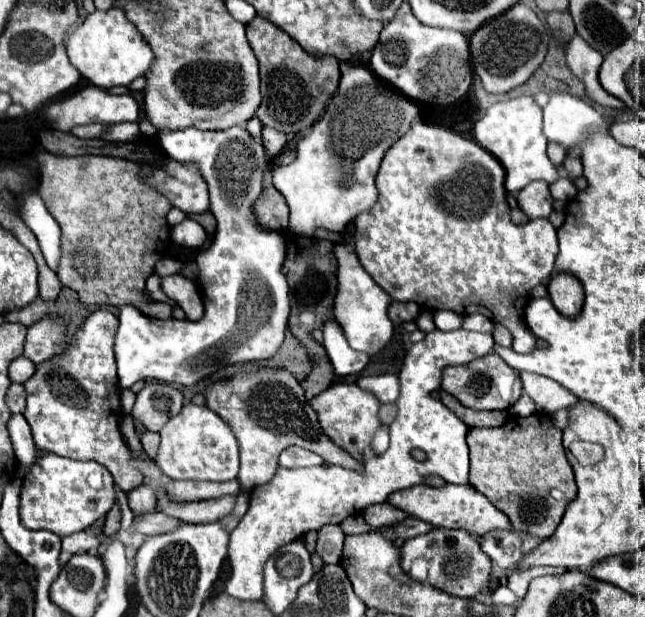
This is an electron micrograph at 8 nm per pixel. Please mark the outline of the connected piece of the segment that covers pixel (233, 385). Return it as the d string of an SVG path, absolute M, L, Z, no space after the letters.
M263 366L259 370L237 372L227 380L207 384L205 402L229 424L231 432L239 442L241 468L237 480L243 492L251 492L253 488L265 484L277 470L279 454L295 444L319 454L327 464L355 470L361 468L361 462L357 462L349 452L345 452L335 442L331 442L331 438L327 438L313 406L305 400L303 386L285 368Z

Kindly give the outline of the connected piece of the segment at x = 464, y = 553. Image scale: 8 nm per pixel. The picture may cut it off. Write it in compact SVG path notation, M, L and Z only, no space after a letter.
M435 528L435 530L431 530L431 534L423 534L419 538L405 540L401 546L403 570L409 570L413 560L417 560L417 558L427 558L431 562L427 582L431 586L437 586L439 590L451 594L451 596L473 598L489 582L491 560L487 558L487 554L483 554L479 542L471 534L467 534L465 530Z

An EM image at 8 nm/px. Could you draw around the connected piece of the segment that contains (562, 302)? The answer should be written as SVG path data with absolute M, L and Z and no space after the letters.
M557 274L551 278L549 286L549 298L555 304L555 308L559 310L559 314L563 314L565 318L575 318L581 312L583 306L583 288L581 284L571 278L569 274Z

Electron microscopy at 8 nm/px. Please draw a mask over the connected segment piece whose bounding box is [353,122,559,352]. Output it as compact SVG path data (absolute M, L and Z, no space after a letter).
M415 122L409 132L405 136L401 136L383 156L381 160L381 168L377 174L377 190L379 190L379 200L377 204L359 214L355 220L355 252L357 258L361 262L361 266L367 270L367 274L393 298L393 300L413 300L419 306L425 306L427 310L451 310L457 314L485 314L487 318L491 318L493 322L505 324L511 334L513 334L513 350L515 352L531 352L535 348L535 336L529 332L529 328L525 326L521 314L523 308L529 300L529 292L541 284L541 280L545 276L551 274L553 270L553 262L557 258L559 252L559 244L557 244L557 232L551 226L551 222L547 218L541 220L529 220L523 226L515 226L509 220L509 204L505 198L505 170L499 164L499 160L495 156L491 156L487 150L483 150L479 144L475 144L473 140L467 140L451 130L439 128L439 126L427 126L423 122Z

